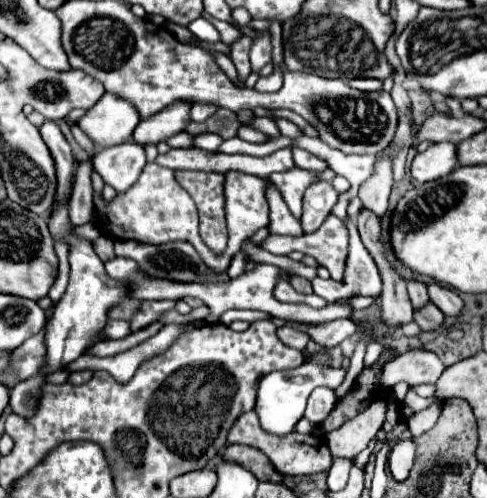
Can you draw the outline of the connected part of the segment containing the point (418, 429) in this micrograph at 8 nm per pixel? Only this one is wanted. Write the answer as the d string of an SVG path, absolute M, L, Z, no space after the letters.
M424 409L415 412L407 418L407 424L413 436L420 436L421 434L430 430L437 422L441 411L438 409Z

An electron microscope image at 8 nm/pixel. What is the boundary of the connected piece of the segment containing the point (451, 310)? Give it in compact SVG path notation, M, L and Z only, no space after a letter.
M440 284L427 285L430 300L435 304L446 316L456 318L458 314L462 314L464 310L464 302L460 300L460 296L456 296L456 292L452 292L450 288L444 288Z

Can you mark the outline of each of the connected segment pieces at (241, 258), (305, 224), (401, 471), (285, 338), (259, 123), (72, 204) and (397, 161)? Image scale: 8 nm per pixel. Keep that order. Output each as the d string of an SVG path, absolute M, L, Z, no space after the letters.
M240 250L240 252L234 256L234 260L232 260L230 268L228 268L228 276L230 276L230 278L240 276L240 274L246 270L246 266L248 266L248 258L246 258L244 250Z
M316 182L304 192L304 212L302 212L302 228L304 232L314 232L320 228L322 220L330 214L334 204L338 202L338 194L328 182Z
M400 440L392 448L390 458L388 458L388 466L390 466L392 476L400 482L406 480L412 464L414 464L414 442L412 440Z
M282 326L278 328L278 338L286 344L286 346L292 346L296 350L304 350L306 344L308 344L308 336L292 326Z
M258 118L258 120L252 122L252 128L260 130L264 134L270 134L274 138L280 138L282 136L280 130L278 130L278 126L276 126L276 122L274 122L274 118Z
M80 162L78 166L78 174L76 174L76 184L68 202L68 216L70 216L70 224L78 226L78 224L86 224L90 222L90 214L94 208L92 202L92 184L90 184L90 172L92 172L92 164L88 162Z
M403 148L394 159L392 173L394 182L401 182L406 174L406 159L409 148Z

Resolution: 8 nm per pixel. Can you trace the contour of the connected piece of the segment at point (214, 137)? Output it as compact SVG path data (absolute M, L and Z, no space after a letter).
M204 132L204 134L198 134L198 136L196 136L194 146L216 152L216 150L222 146L222 142L224 142L224 138L222 138L220 134L214 134L214 132Z

